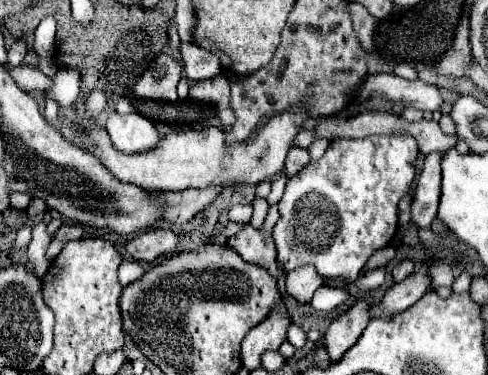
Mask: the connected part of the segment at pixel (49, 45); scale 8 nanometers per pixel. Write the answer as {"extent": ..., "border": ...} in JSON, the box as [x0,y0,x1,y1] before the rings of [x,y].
{"extent":[34,16,56,58],"border":[[[46,16],[38,24],[38,28],[34,32],[34,52],[40,58],[52,52],[52,48],[54,48],[54,34],[56,34],[56,20],[52,16]]]}

